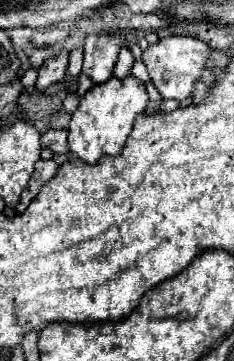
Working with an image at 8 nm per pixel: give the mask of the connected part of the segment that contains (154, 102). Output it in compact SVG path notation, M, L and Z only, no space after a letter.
M148 84L146 88L148 88L148 94L150 94L150 104L148 104L148 108L146 108L146 114L148 114L148 116L154 116L154 114L160 112L162 96L156 92L156 88L154 88L152 84Z

